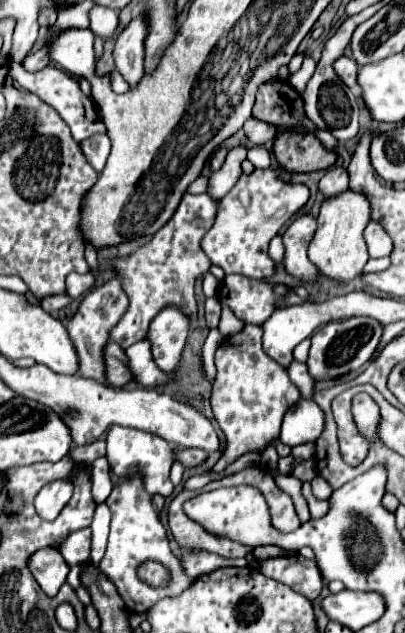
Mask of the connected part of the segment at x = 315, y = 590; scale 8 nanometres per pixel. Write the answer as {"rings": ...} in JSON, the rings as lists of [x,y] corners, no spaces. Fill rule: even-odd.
{"rings":[[[301,554],[259,560],[259,572],[291,586],[309,600],[319,598],[323,588],[323,578],[315,560],[307,560]]]}

